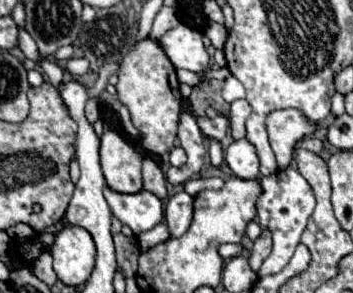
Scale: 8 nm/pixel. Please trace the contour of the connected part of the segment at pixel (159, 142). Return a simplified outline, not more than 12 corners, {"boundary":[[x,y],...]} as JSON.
{"boundary":[[149,37],[123,57],[117,99],[139,145],[171,151],[182,96],[175,67]]}

